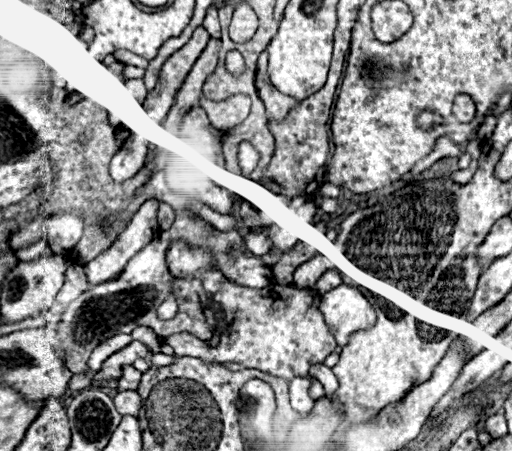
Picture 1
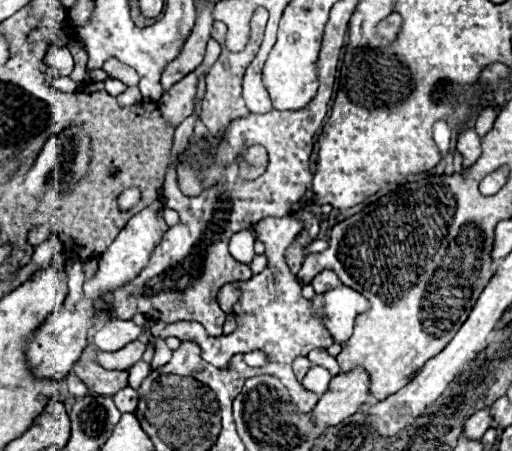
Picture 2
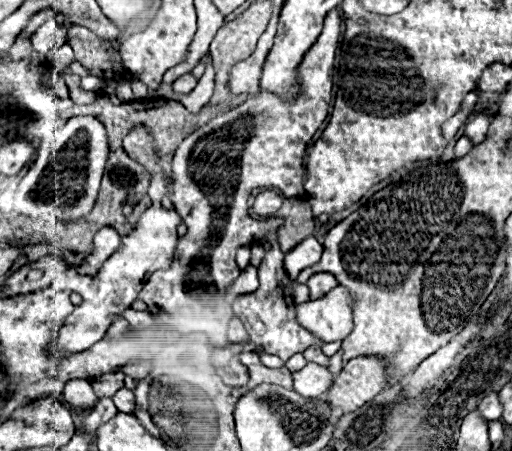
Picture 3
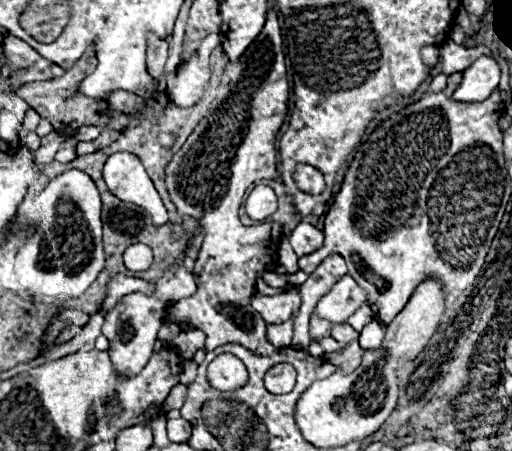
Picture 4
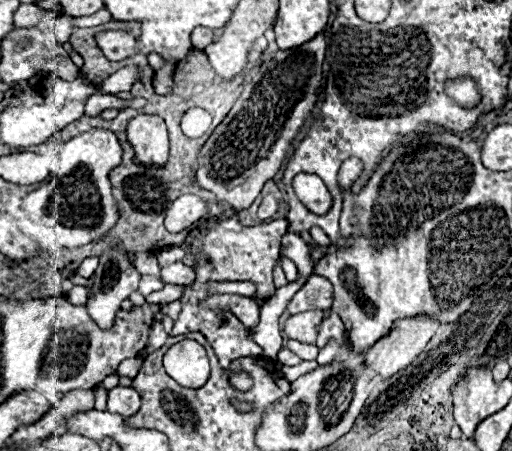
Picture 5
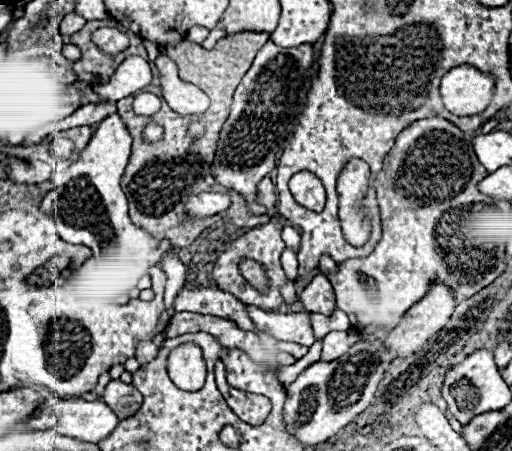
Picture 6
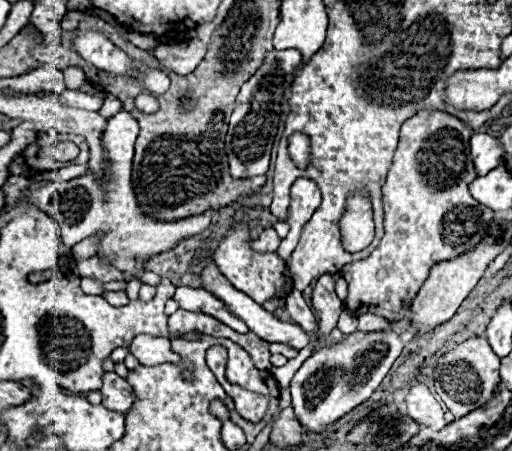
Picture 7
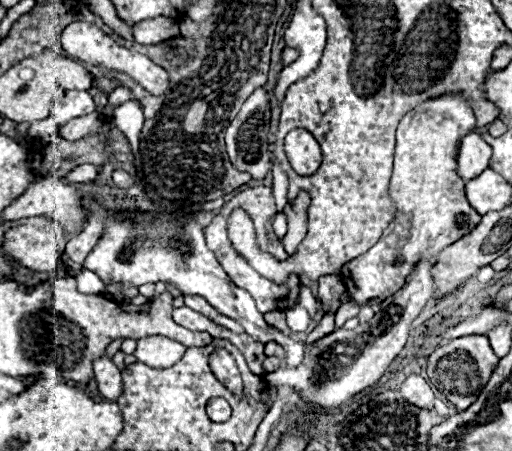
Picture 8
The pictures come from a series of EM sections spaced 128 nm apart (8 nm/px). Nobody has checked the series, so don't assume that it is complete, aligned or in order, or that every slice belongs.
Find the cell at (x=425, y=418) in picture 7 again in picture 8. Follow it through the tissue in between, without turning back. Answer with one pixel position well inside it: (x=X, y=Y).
(x=417, y=391)

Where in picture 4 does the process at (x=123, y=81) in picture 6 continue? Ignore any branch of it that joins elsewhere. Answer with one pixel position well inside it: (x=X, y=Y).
(x=86, y=133)

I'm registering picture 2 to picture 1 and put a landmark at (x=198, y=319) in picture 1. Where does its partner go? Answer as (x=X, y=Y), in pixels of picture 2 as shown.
(x=204, y=309)

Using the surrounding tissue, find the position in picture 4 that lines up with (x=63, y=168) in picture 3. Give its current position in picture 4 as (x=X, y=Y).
(x=55, y=223)

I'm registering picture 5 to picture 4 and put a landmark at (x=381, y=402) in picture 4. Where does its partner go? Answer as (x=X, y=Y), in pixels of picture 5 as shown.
(x=328, y=429)

